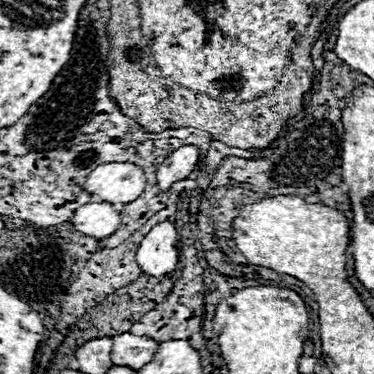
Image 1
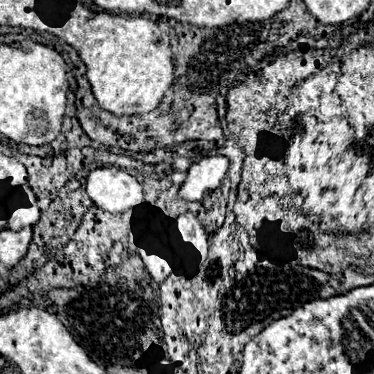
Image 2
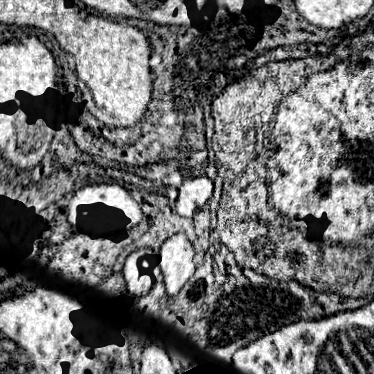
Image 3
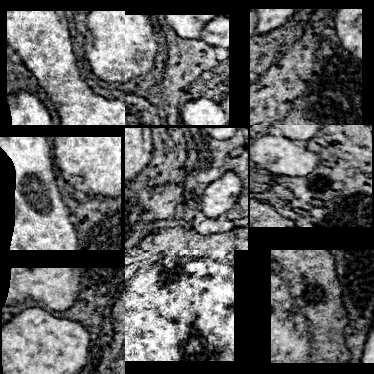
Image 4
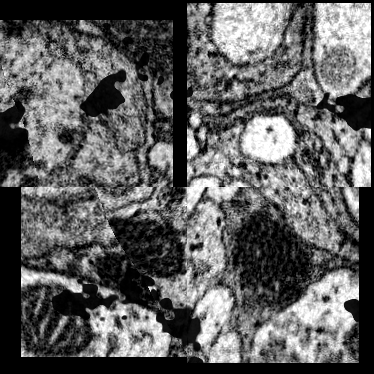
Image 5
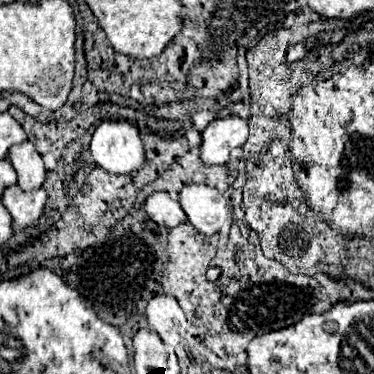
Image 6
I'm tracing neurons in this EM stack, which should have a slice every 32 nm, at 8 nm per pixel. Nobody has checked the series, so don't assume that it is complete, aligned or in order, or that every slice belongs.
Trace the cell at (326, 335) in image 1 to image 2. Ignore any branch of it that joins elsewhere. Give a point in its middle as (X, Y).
(129, 60)

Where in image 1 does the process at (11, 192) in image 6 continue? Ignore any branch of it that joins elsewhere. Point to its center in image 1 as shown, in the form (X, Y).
(94, 357)

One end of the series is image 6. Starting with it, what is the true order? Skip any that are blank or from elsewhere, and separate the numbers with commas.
6, 5, 3, 2, 4, 1

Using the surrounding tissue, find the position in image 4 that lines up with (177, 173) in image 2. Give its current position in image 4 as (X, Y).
(210, 173)

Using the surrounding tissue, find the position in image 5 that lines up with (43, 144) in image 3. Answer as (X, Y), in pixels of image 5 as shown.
(322, 81)

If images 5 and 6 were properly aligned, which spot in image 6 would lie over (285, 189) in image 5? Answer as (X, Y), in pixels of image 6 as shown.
(102, 208)

